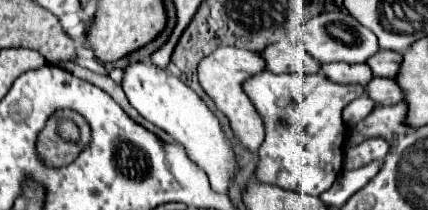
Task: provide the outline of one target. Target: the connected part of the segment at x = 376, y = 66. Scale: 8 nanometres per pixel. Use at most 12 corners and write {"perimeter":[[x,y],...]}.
{"perimeter":[[380,49],[366,63],[376,77],[394,77],[402,57]]}

